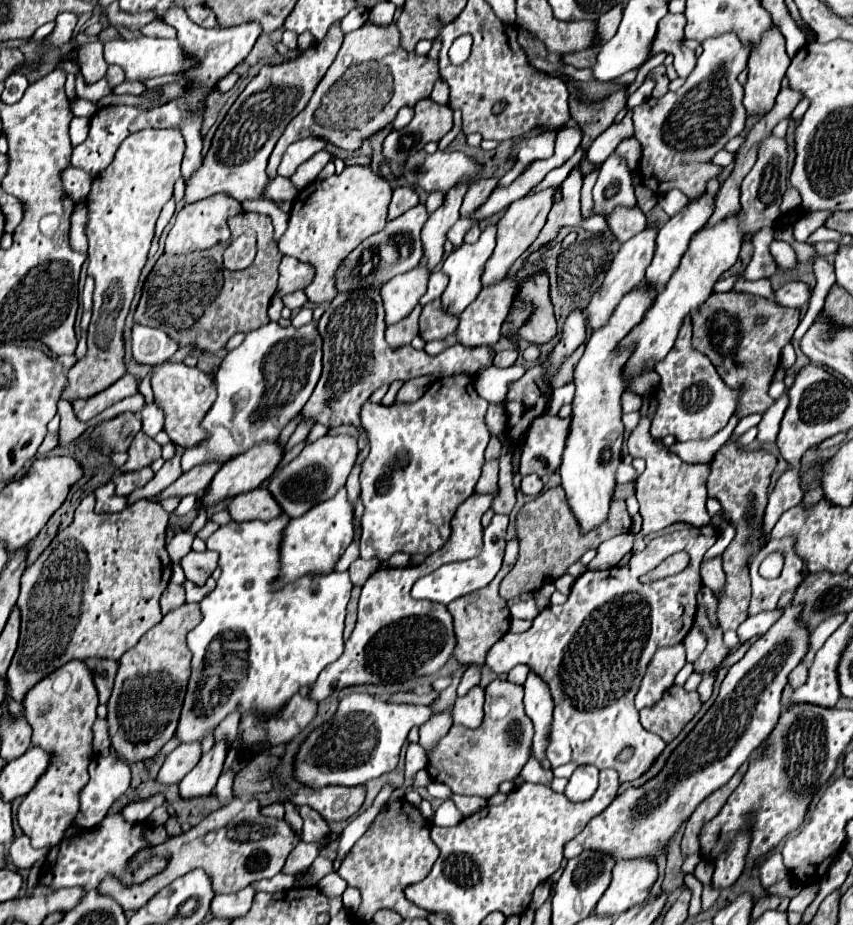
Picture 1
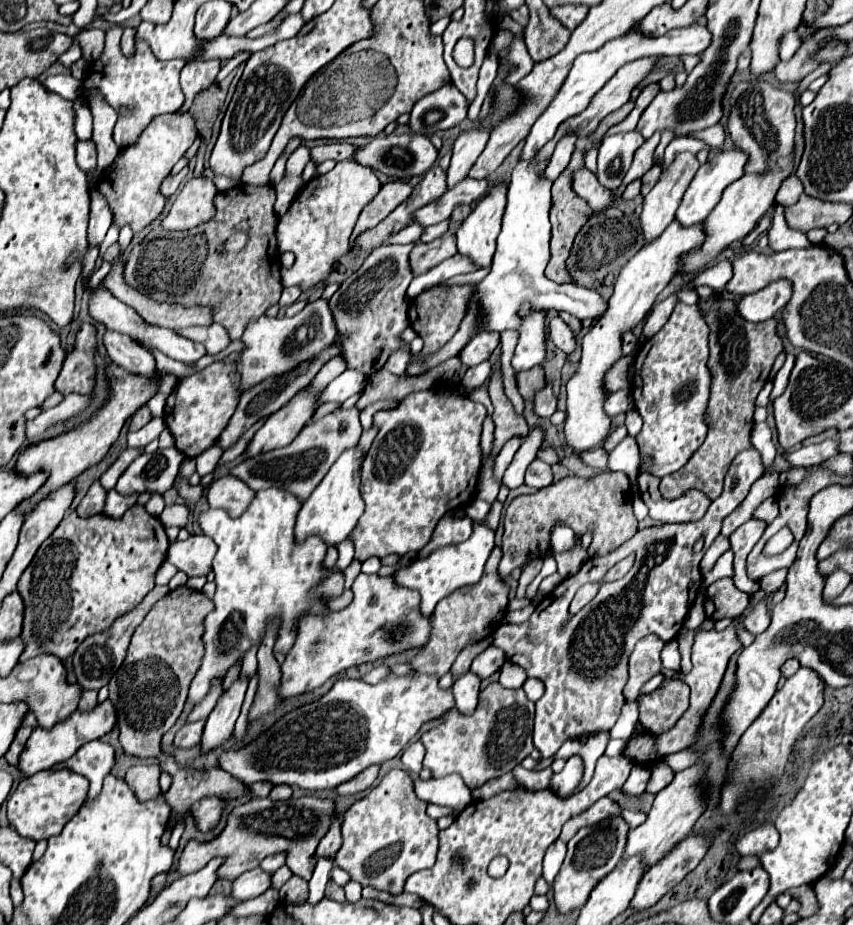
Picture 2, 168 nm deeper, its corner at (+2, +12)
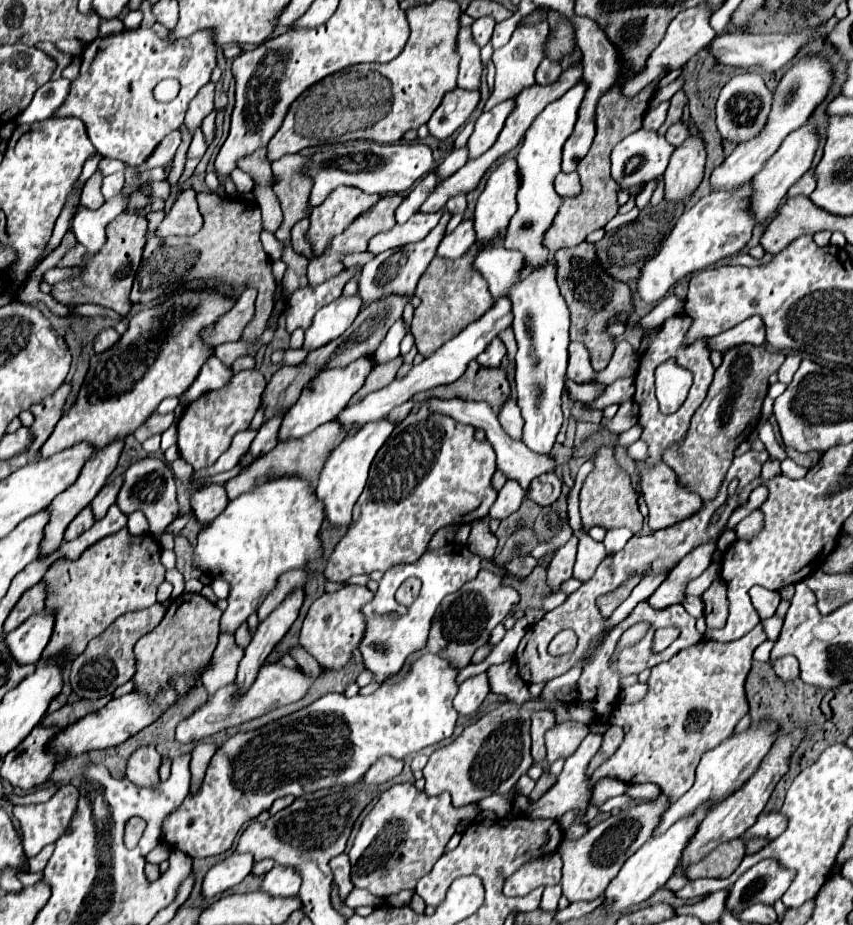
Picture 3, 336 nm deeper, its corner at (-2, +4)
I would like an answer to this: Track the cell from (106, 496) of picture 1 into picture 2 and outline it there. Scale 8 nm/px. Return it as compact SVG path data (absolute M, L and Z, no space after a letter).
M94 481L88 489L88 493L84 495L84 499L80 501L80 505L76 507L78 509L78 515L82 517L88 517L88 515L96 515L96 513L102 513L102 507L106 503L106 489L100 485L100 481Z

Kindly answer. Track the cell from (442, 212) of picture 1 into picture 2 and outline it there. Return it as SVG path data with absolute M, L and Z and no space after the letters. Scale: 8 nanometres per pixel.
M474 129L474 131L466 131L462 133L456 143L454 143L454 151L452 151L452 161L448 167L448 175L446 175L446 185L448 189L458 185L462 179L468 177L470 167L476 163L478 155L482 153L482 149L486 147L488 141L488 131L484 129Z

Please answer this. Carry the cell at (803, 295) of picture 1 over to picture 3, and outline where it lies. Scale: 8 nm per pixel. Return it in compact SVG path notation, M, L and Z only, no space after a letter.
M758 315L738 323L736 327L732 327L730 331L724 331L722 335L716 335L714 339L708 341L708 351L718 351L718 353L726 353L730 347L738 347L738 345L762 345L764 343L764 323Z

